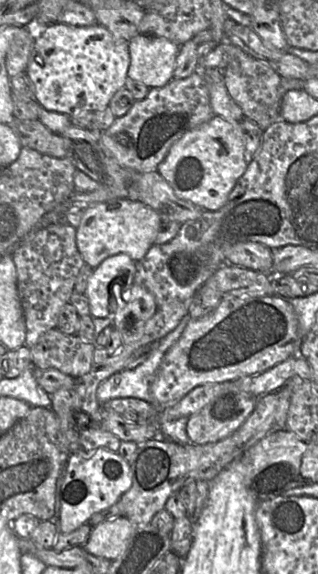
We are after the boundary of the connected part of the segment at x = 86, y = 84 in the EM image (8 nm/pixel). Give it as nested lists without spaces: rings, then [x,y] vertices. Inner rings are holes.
[[[53,23],[42,26],[36,35],[26,72],[35,86],[36,100],[44,109],[72,116],[107,108],[114,94],[126,85],[129,67],[129,42],[114,36],[101,24],[73,26]]]

